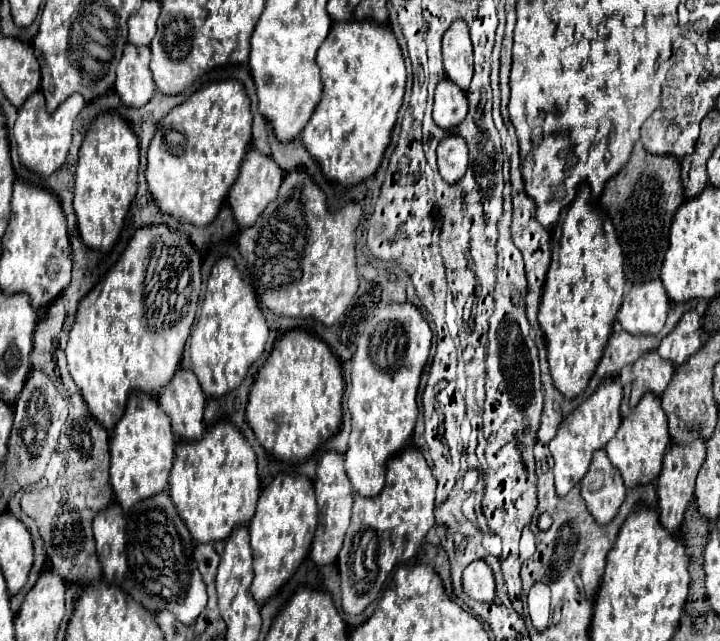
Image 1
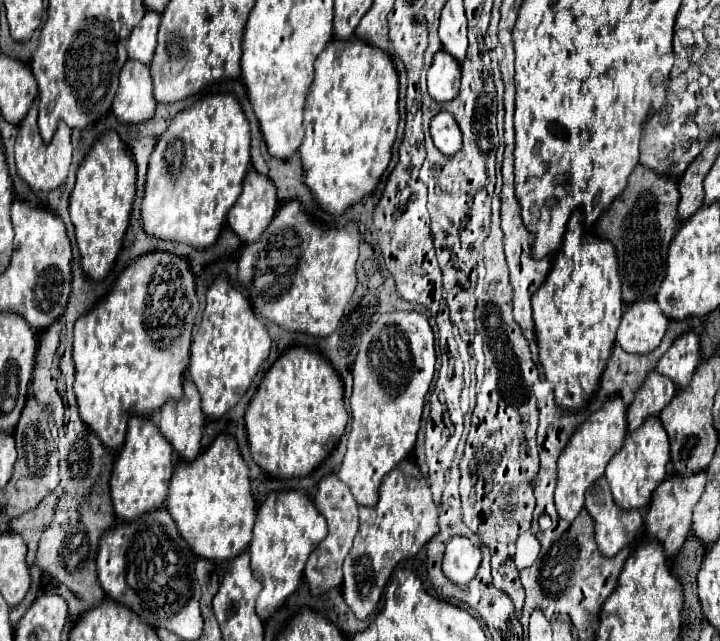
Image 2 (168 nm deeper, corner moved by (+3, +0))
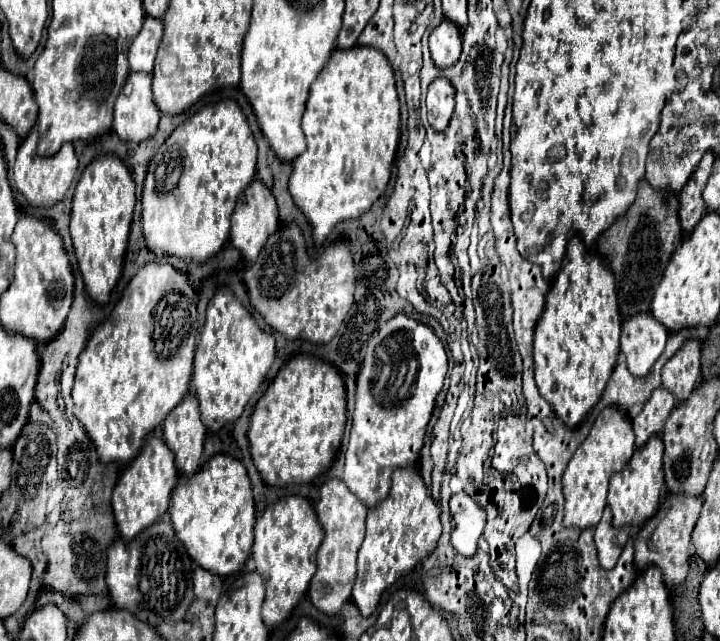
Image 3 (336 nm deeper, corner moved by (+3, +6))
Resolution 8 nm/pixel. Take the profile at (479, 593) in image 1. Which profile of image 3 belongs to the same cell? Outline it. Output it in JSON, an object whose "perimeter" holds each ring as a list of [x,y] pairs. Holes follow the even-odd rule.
{"perimeter":[[[455,493],[449,501],[451,507],[451,545],[457,555],[473,557],[477,541],[485,527],[485,513],[467,493]]]}

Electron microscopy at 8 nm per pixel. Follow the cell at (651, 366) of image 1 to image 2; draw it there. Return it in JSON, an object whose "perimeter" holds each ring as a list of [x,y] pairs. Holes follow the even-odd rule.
{"perimeter":[[[651,371],[643,387],[635,393],[635,399],[627,411],[629,431],[637,431],[647,417],[659,417],[663,407],[673,399],[675,391],[677,389],[671,379],[665,379],[657,371]]]}

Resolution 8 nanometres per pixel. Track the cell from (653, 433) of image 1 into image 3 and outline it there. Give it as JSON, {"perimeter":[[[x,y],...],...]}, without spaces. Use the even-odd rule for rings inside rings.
{"perimeter":[[[653,435],[653,439],[649,439],[645,447],[635,449],[629,463],[625,463],[623,471],[611,475],[607,503],[613,511],[613,525],[615,527],[643,525],[659,509],[663,485],[665,485],[663,481],[663,441],[659,435]]]}

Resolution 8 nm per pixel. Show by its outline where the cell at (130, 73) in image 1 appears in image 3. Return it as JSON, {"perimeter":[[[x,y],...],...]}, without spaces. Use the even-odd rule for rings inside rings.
{"perimeter":[[[129,71],[115,103],[113,129],[123,141],[139,143],[151,137],[159,123],[159,109],[151,95],[151,75]]]}

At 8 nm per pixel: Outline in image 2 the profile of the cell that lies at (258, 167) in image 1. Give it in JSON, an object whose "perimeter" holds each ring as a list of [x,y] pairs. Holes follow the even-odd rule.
{"perimeter":[[[249,171],[243,181],[243,191],[229,211],[227,223],[243,243],[253,243],[269,227],[277,207],[279,199],[273,181],[257,171]]]}

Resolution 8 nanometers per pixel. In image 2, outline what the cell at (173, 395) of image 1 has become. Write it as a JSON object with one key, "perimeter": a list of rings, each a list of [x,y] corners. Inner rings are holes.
{"perimeter":[[[185,379],[183,397],[163,405],[159,431],[165,439],[169,439],[173,451],[181,459],[193,461],[201,453],[203,427],[205,415],[201,411],[199,391],[191,379]]]}

